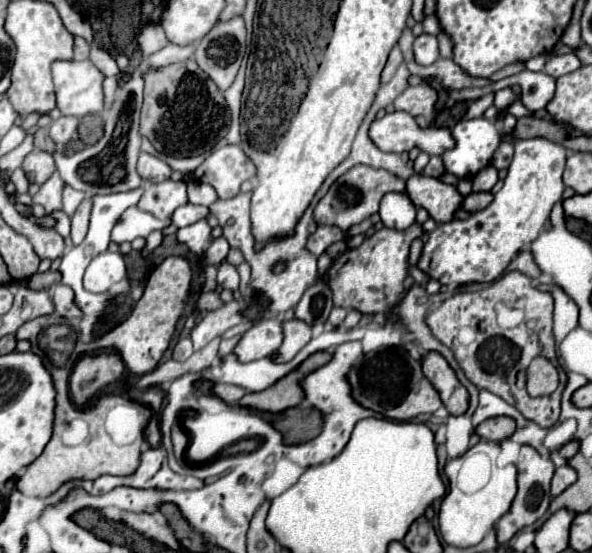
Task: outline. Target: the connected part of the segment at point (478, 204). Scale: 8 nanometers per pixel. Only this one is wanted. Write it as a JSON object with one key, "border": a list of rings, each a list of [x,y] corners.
{"border":[[[473,192],[469,196],[465,196],[465,202],[463,202],[463,210],[469,210],[469,212],[477,212],[477,210],[483,210],[485,206],[489,206],[493,202],[493,194],[491,192]]]}

